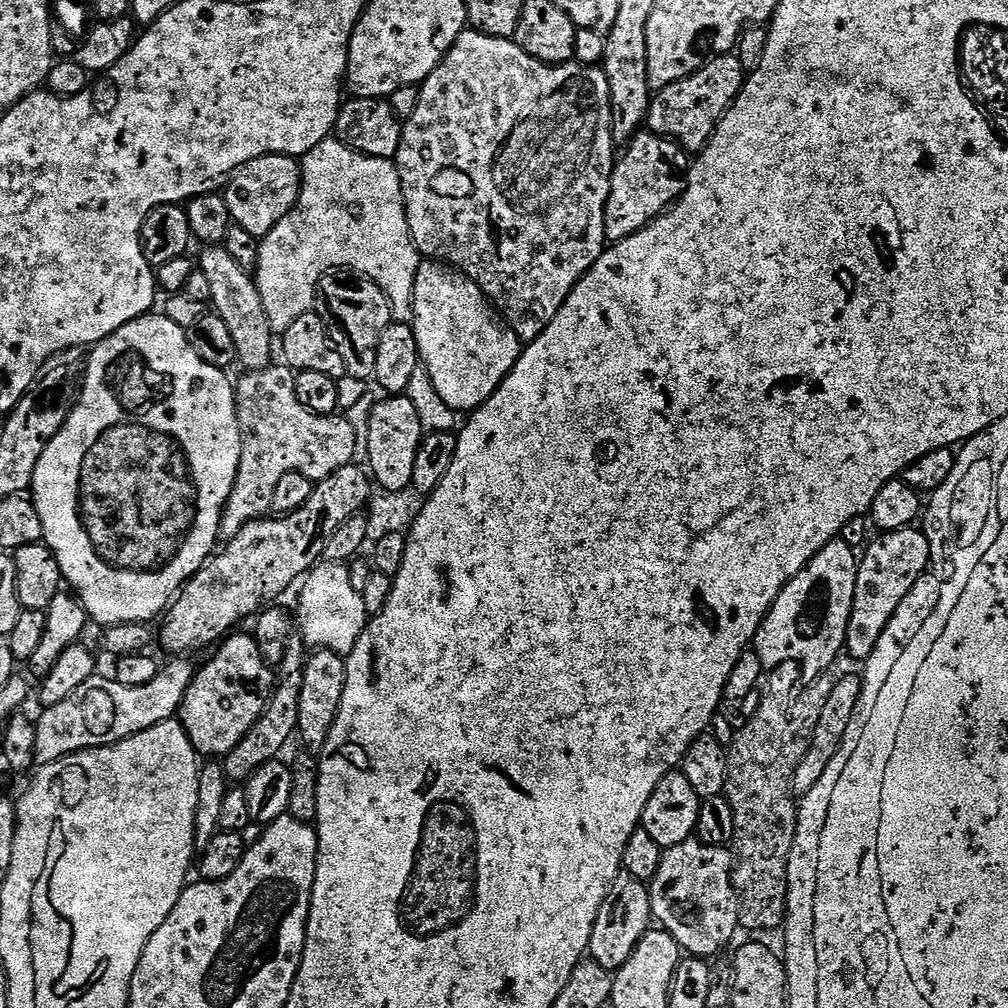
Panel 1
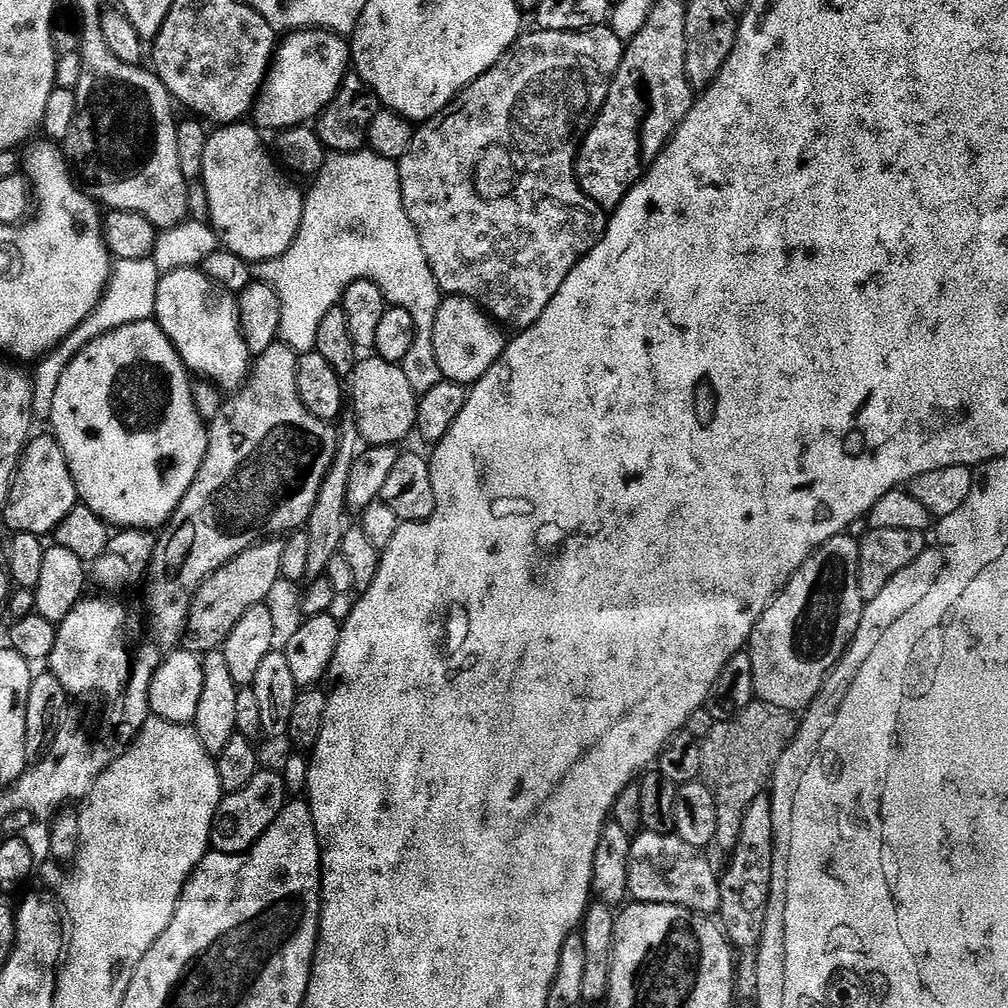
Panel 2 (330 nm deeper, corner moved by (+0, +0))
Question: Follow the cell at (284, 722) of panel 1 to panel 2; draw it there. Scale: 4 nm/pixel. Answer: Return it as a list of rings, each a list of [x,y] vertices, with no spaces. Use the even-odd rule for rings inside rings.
[[[344,418],[338,424],[339,436],[336,442],[336,457],[326,474],[322,484],[322,490],[318,492],[318,498],[314,504],[314,510],[310,510],[310,518],[306,525],[306,531],[310,538],[310,550],[306,554],[306,577],[309,581],[317,580],[325,575],[330,566],[330,561],[340,555],[342,538],[350,527],[350,509],[348,506],[348,491],[350,490],[350,466],[362,458],[362,454],[370,445],[366,438],[358,430],[355,419]]]

